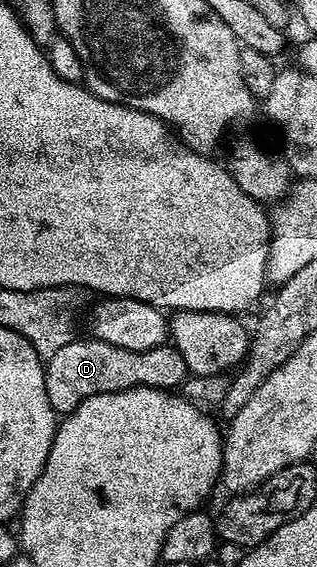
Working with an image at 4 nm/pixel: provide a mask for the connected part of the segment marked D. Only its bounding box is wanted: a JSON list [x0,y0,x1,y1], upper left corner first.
[43,337,189,416]

